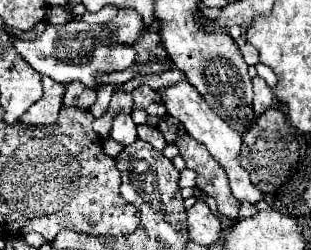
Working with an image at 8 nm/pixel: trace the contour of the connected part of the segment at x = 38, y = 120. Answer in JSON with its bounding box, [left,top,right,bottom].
[22,77,64,125]

